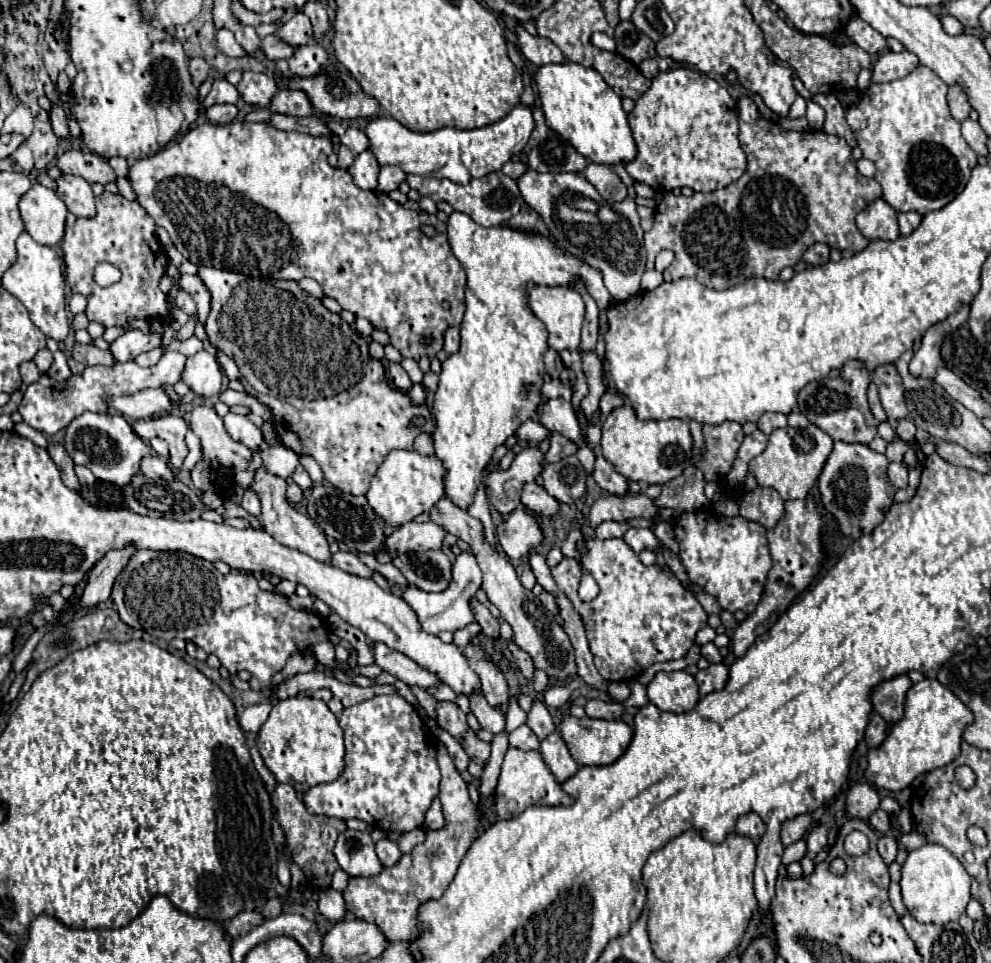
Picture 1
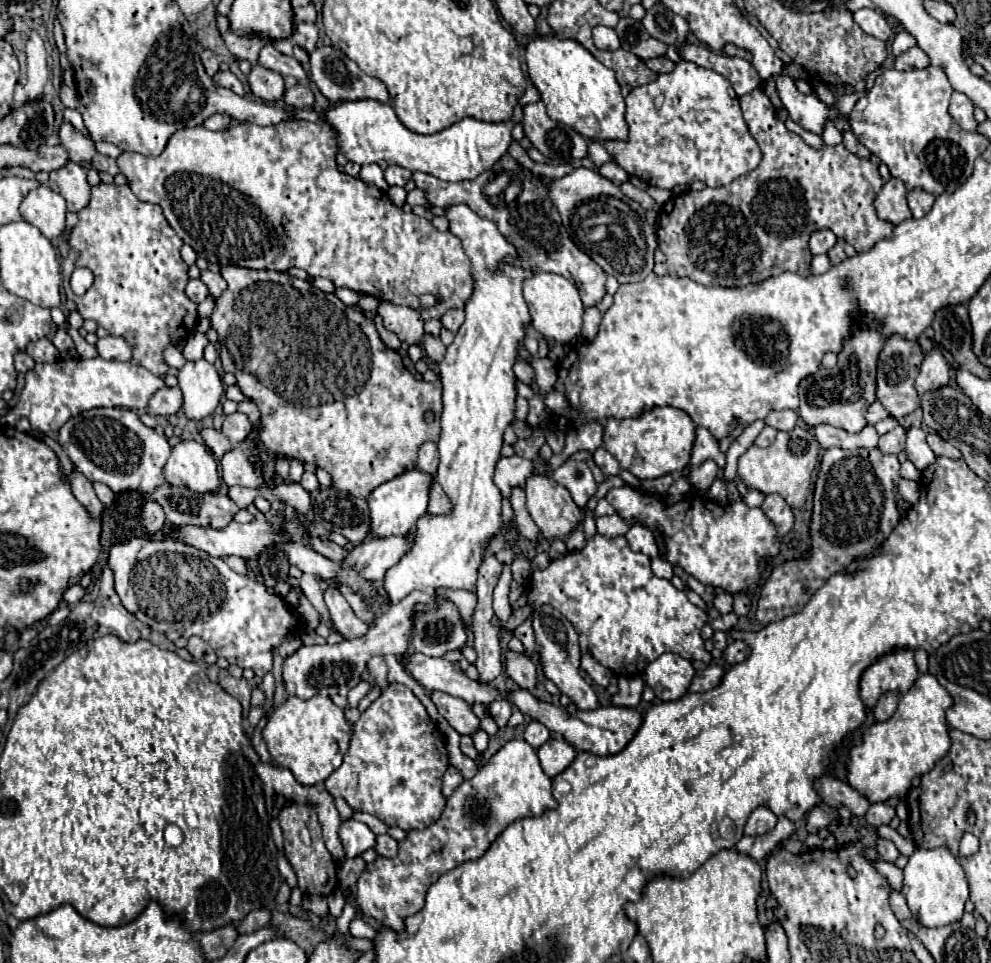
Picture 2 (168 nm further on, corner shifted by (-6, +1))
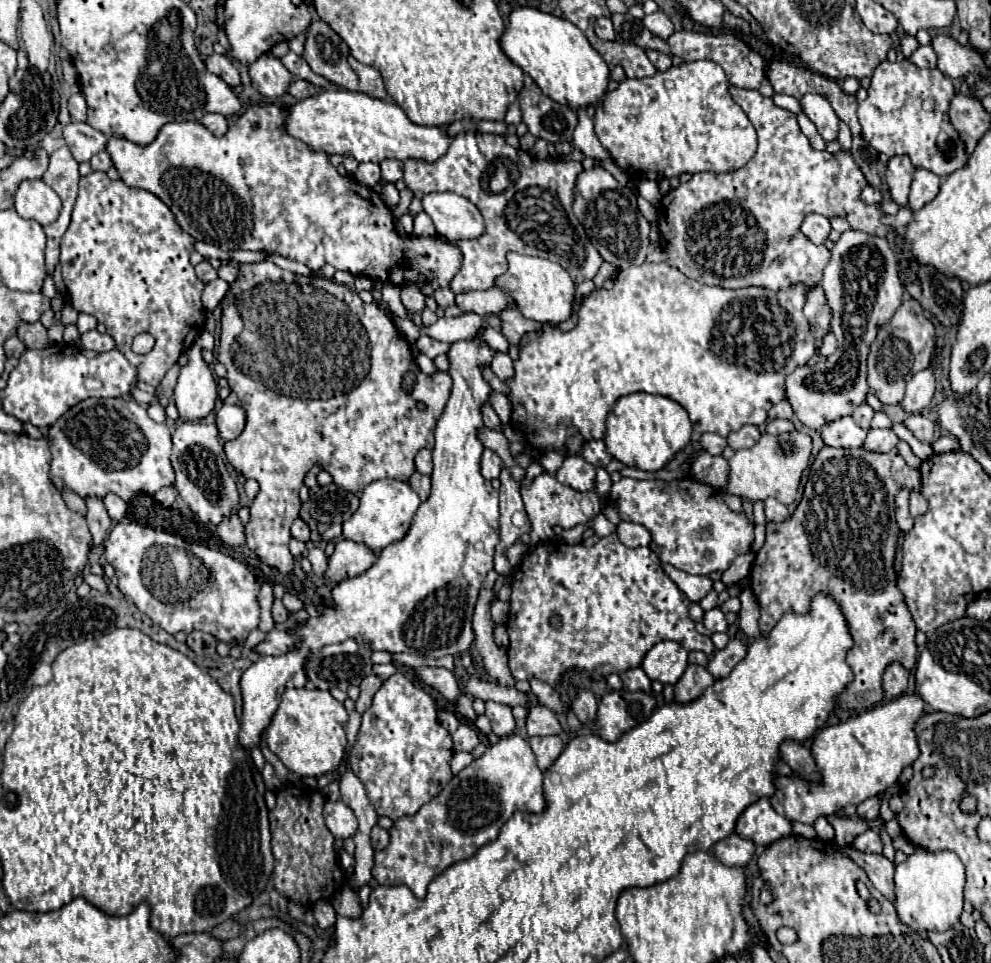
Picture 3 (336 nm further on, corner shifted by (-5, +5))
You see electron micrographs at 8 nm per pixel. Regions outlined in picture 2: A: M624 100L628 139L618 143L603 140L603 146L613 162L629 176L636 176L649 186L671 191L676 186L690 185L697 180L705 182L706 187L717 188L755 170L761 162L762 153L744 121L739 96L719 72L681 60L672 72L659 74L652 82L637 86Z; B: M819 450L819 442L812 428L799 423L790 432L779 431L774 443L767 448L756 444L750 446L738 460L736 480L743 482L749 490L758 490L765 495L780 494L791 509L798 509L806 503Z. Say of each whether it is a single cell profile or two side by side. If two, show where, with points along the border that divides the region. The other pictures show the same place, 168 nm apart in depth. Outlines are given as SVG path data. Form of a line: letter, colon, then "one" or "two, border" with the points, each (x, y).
A: one
B: one

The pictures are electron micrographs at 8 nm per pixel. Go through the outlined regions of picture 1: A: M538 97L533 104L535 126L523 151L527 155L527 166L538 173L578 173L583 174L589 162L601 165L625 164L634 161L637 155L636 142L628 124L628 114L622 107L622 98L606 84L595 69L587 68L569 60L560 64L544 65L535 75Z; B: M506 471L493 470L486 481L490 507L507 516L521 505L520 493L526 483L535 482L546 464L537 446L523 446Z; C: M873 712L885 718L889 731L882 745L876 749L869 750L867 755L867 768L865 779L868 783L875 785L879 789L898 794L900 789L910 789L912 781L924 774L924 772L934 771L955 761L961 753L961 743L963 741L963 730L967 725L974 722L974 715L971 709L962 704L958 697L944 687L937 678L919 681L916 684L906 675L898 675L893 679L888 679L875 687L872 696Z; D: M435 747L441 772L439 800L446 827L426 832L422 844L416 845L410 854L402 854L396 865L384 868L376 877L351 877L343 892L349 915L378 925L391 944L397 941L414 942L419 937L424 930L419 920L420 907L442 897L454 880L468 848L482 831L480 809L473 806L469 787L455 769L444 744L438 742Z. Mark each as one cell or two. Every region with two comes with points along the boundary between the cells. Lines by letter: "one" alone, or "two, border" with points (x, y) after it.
A: two, border (537, 102), (540, 104), (545, 122), (567, 140), (588, 162)
B: one
C: two, border (913, 684), (905, 695), (903, 715), (889, 728)
D: one

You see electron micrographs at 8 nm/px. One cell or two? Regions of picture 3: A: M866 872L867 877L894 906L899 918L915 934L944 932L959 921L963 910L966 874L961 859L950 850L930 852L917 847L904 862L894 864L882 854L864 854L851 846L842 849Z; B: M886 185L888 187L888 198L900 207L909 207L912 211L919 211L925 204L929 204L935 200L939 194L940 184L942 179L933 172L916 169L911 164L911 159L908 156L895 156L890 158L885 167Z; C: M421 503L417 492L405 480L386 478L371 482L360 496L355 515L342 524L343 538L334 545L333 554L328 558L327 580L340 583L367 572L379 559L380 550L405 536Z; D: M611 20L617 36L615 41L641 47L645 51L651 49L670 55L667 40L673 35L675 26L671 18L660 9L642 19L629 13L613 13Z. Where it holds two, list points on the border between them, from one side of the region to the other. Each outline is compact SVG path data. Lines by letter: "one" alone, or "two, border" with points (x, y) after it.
A: two, border (895, 864), (893, 868), (894, 903)
B: two, border (915, 168), (911, 176), (907, 196), (908, 205)
C: two, border (343, 537), (365, 543), (377, 553)
D: two, border (642, 19), (642, 22), (653, 33), (666, 41)

